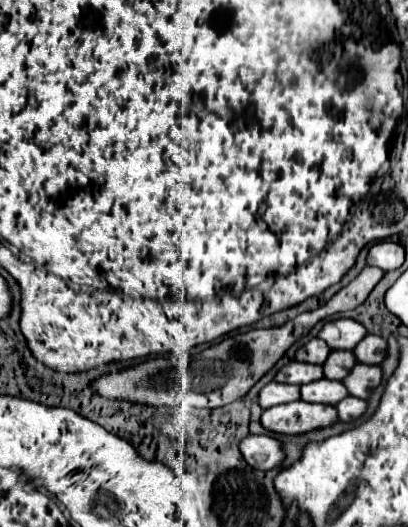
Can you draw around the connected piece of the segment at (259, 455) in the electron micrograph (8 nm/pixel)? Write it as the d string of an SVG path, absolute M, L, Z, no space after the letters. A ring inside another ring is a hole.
M249 435L241 441L241 453L245 461L261 471L271 471L283 459L283 443L269 435Z

